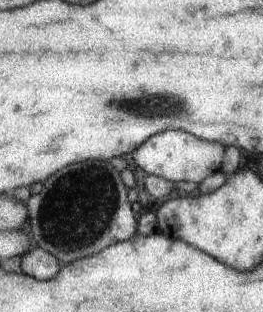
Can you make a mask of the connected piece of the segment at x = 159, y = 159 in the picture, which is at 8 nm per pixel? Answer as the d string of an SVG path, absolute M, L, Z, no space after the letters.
M163 131L150 137L141 148L132 154L134 165L151 175L174 181L201 183L219 171L223 145L215 141L199 139L186 131Z

